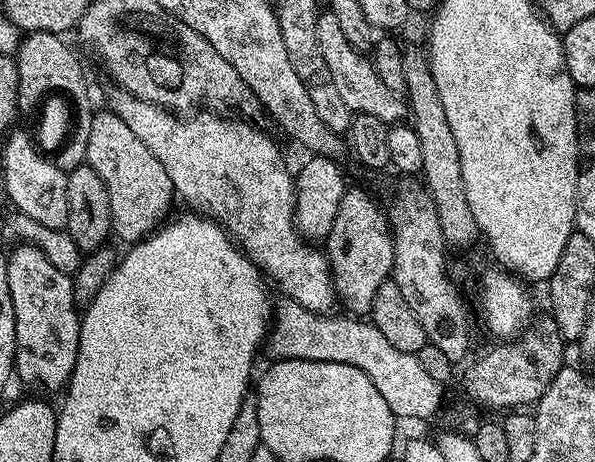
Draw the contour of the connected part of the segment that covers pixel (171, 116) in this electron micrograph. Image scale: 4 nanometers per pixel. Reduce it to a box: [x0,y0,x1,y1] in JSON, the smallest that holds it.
[108,89,336,314]

